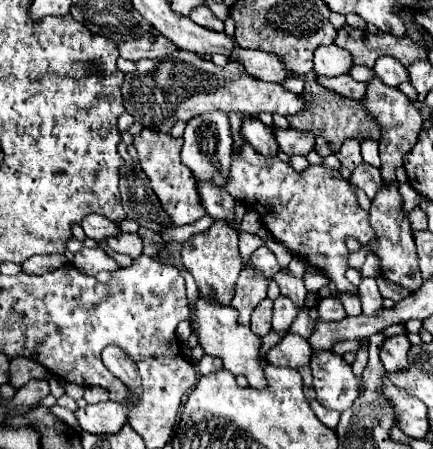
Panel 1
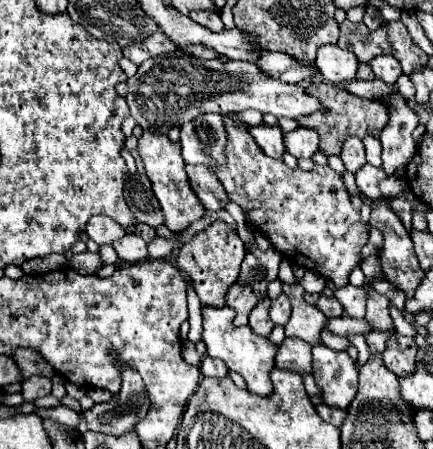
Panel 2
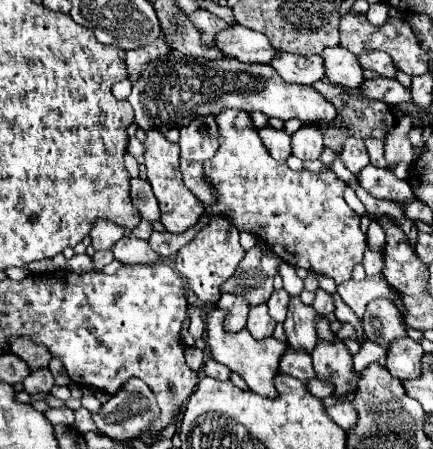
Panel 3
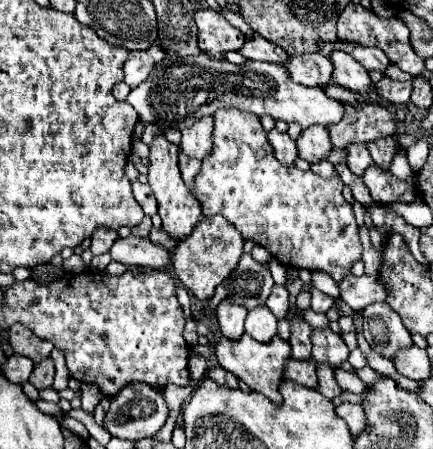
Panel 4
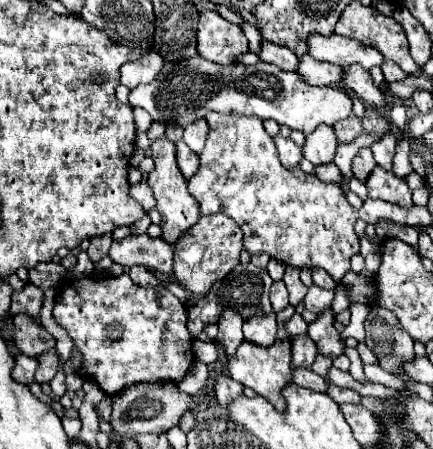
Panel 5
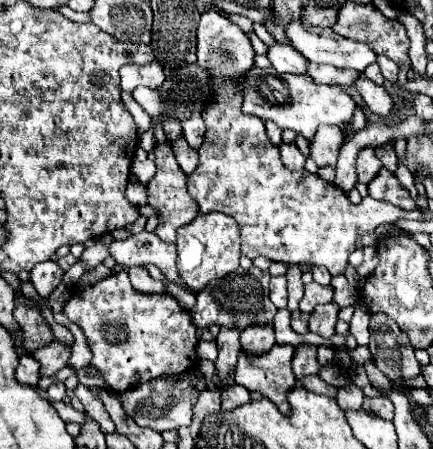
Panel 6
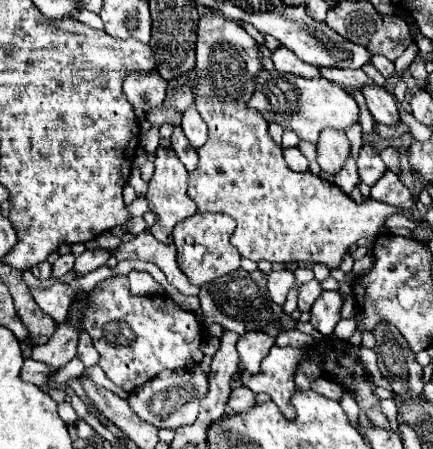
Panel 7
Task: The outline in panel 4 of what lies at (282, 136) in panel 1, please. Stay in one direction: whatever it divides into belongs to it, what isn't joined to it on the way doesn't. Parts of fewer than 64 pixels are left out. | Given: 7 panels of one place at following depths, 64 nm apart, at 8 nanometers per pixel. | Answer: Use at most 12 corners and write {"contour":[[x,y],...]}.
{"contour":[[324,126],[302,130],[296,140],[298,156],[310,164],[332,150]]}

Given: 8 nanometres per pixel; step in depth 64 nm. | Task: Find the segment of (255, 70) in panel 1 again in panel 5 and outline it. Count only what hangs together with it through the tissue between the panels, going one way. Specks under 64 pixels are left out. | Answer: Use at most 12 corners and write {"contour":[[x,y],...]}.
{"contour":[[300,56],[298,76],[314,86],[336,88],[342,68]]}

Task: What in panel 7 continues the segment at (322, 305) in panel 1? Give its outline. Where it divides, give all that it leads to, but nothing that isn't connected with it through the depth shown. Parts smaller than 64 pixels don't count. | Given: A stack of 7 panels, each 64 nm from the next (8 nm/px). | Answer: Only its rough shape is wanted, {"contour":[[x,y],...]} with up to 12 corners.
{"contour":[[318,280],[300,286],[298,310],[310,312],[322,294]]}

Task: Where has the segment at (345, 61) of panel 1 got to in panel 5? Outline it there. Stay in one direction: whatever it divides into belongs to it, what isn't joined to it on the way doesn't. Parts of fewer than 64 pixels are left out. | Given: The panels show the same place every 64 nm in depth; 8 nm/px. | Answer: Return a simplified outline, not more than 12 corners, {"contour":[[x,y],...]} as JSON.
{"contour":[[356,66],[344,70],[344,88],[350,88],[382,108],[384,94],[374,86],[368,70]]}

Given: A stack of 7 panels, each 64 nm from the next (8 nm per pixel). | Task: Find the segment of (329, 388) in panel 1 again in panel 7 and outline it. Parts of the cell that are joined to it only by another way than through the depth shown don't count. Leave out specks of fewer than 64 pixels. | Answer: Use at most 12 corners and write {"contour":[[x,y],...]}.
{"contour":[[324,292],[312,306],[310,324],[332,336],[340,320],[342,298]]}

